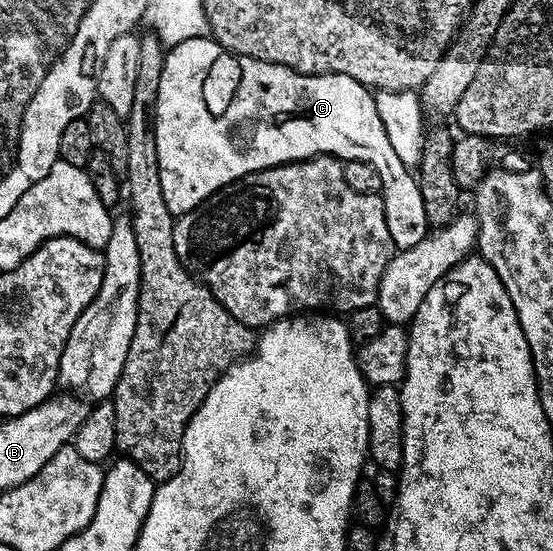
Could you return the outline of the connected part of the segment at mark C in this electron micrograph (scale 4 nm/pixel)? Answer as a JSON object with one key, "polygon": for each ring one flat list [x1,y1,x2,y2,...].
{"polygon":[[196,36,187,42,179,42,166,51,163,74,159,78,159,98,155,110,155,150,159,150,159,186,163,186,163,202,167,202,167,210,171,210,174,218,182,216,184,212,190,212,195,206,203,203,212,192,226,188,232,180,238,180,252,172,262,172,264,168,274,168,280,164,291,164,295,160,309,160,312,156,335,156,342,162,347,160,367,162,379,174,387,214,387,230,391,233,394,249,419,246,419,242,423,242,423,238,431,231,427,210,423,210,423,194,417,185,417,177,406,164,399,162,399,154,391,150,387,130,383,130,383,122,379,122,379,110,374,93,364,84,355,82,355,78,347,78,347,74,308,76,287,66,263,62,250,56,234,56,233,53,226,52,216,40,205,36]]}

